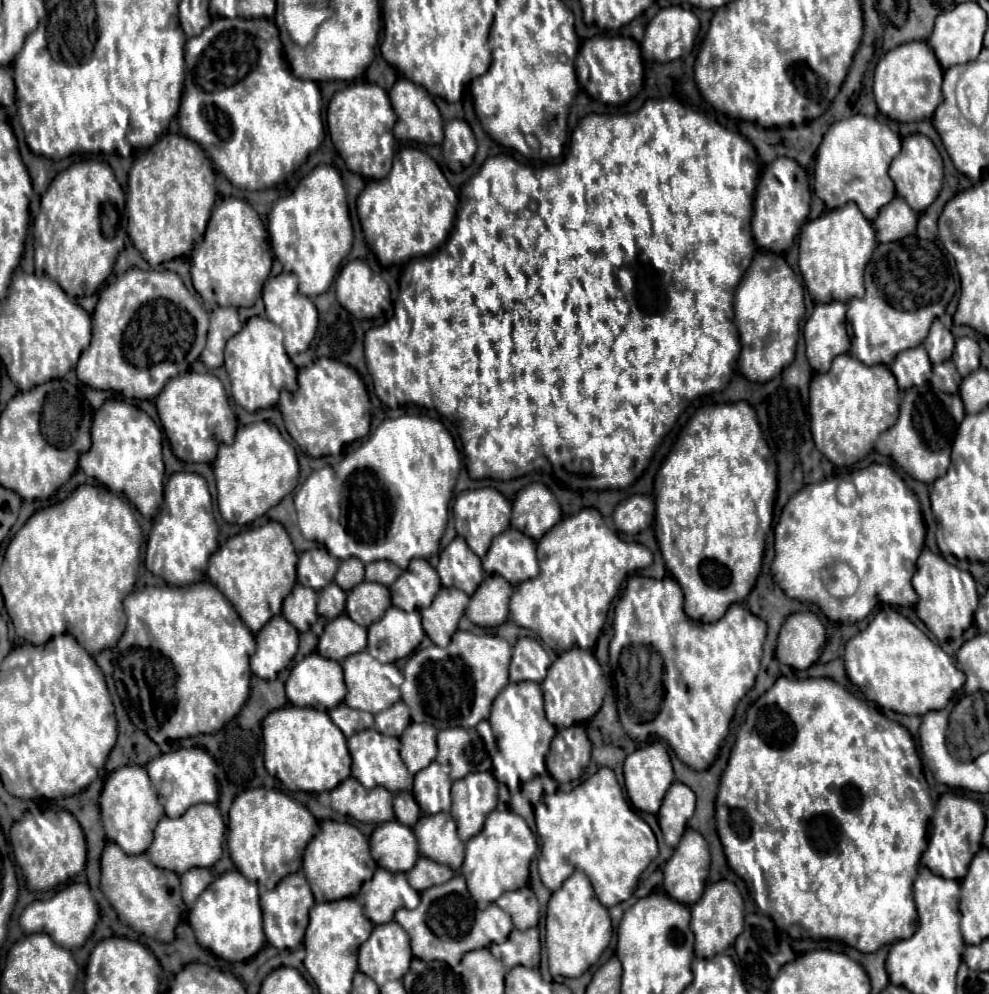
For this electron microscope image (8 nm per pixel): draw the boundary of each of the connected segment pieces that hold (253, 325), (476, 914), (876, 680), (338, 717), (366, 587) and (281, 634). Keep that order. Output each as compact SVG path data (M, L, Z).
M259 316L249 318L243 330L237 332L231 340L227 340L225 370L231 378L233 400L247 412L275 406L279 400L281 388L291 392L295 390L297 368L289 360L283 348L283 330L277 324L271 324L271 320L267 318L259 318Z
M453 876L447 884L431 886L421 892L421 904L415 910L401 908L395 912L395 920L411 936L413 956L425 962L441 960L449 966L459 964L465 952L477 948L489 948L489 944L505 942L513 930L511 918L497 906L489 904L485 910L479 910L471 900L463 876Z
M881 610L865 630L845 644L845 670L849 680L859 686L869 700L877 702L881 708L906 715L923 716L931 710L943 710L951 696L965 684L965 676L957 670L955 658L945 654L939 644L931 642L927 634L895 610Z
M341 702L337 708L333 708L329 712L331 720L341 728L341 732L349 738L351 734L355 732L361 732L363 728L369 728L373 726L373 716L367 714L367 712L359 712L359 710L353 710L349 708L345 702Z
M361 582L349 592L349 604L357 608L361 618L351 618L361 626L369 626L391 606L389 588L375 582Z
M273 616L257 634L257 650L251 656L251 670L255 676L275 680L277 674L289 666L297 652L299 632L283 616Z

